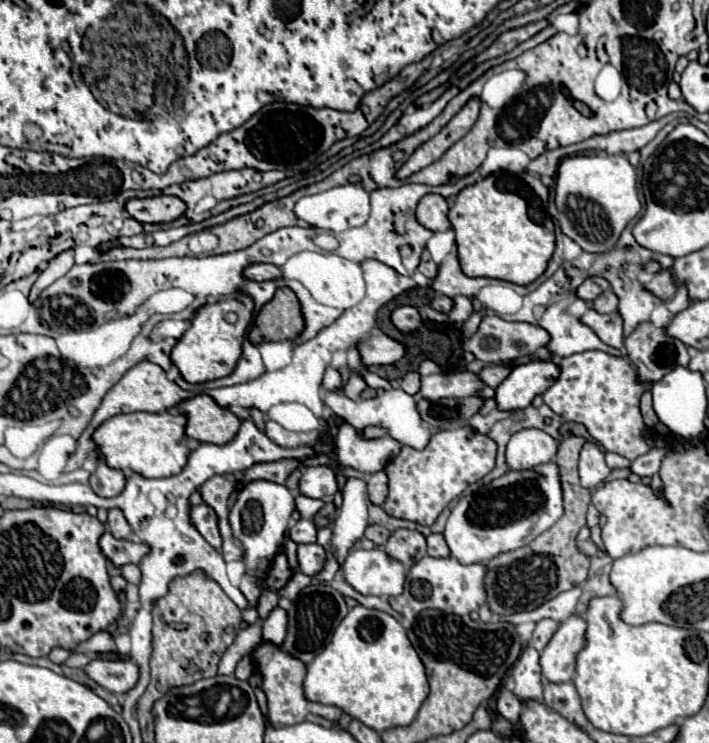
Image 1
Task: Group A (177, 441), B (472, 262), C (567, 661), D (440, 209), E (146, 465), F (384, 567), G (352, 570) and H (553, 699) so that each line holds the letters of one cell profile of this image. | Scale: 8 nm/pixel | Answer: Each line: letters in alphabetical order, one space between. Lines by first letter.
A E
B
C
D
F G
H

